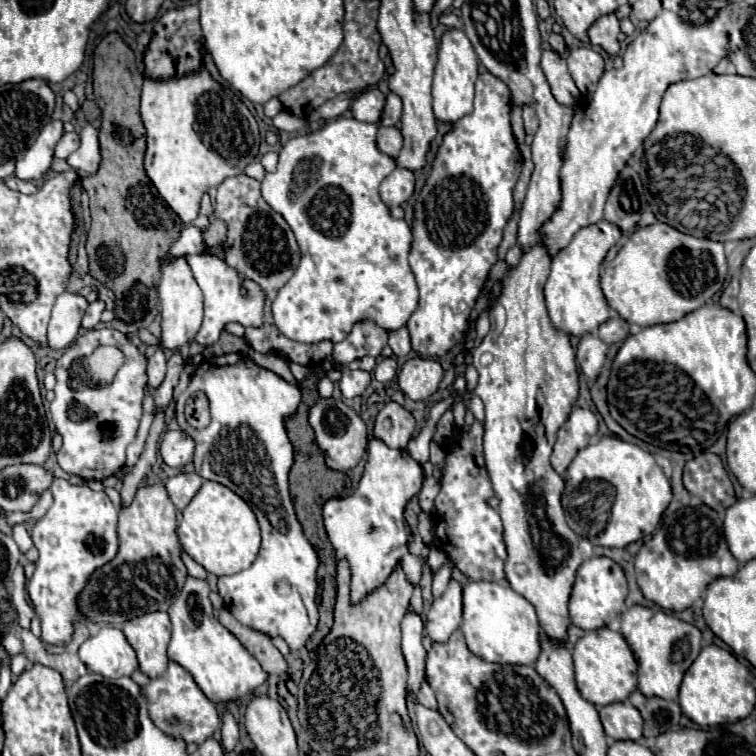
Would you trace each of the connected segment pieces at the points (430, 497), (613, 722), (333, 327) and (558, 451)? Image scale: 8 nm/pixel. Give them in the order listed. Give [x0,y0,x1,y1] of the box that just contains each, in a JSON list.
[[418,476,440,512],[598,702,642,742],[262,118,418,344],[550,408,598,474]]

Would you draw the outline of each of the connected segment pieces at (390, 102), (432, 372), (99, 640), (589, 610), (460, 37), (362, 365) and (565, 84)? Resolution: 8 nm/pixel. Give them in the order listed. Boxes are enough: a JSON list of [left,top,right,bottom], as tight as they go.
[[382,92,402,126],[398,358,444,400],[80,626,138,678],[570,558,628,632],[432,30,478,124],[348,356,376,372],[542,50,580,106]]

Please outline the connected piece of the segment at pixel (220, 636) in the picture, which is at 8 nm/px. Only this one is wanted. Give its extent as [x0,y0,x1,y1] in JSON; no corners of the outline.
[168,578,268,706]

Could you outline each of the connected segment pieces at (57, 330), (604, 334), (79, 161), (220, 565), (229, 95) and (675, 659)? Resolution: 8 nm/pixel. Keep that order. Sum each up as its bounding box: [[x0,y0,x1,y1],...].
[[48,292,88,350],[598,316,630,344],[68,126,100,174],[176,482,260,576],[140,68,260,224],[620,606,700,700]]

